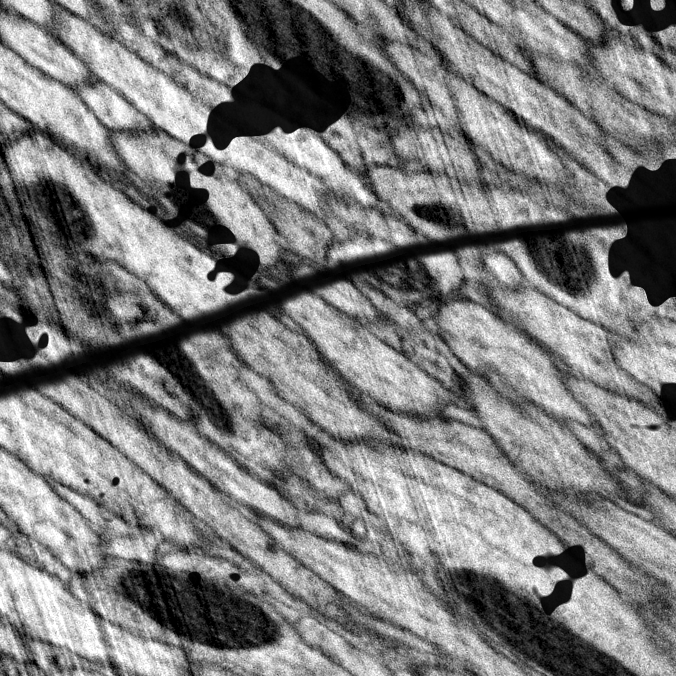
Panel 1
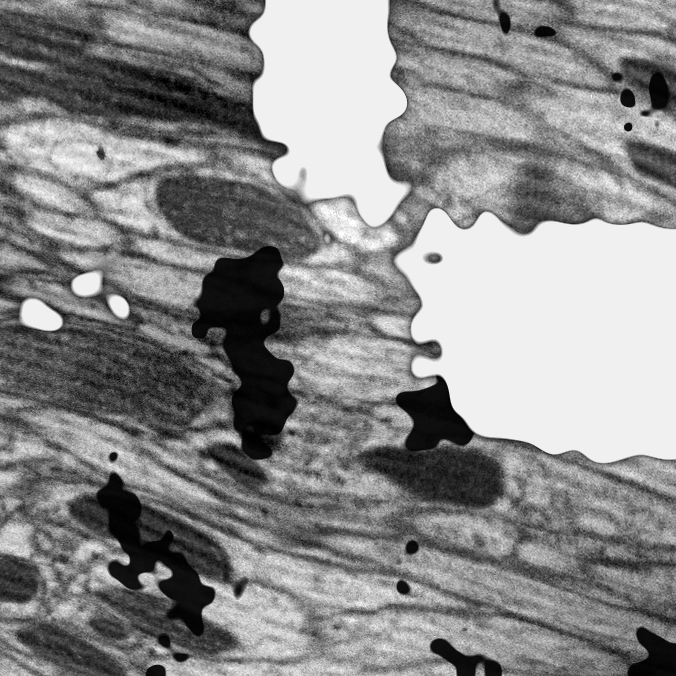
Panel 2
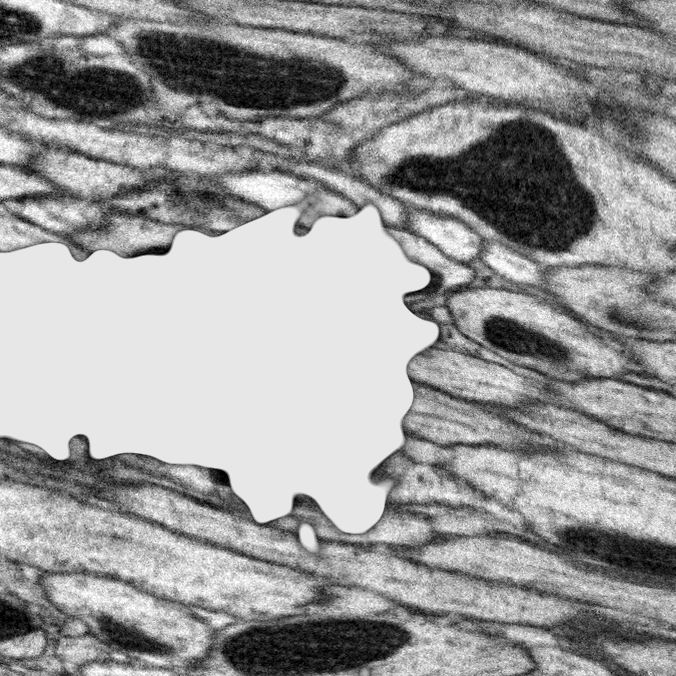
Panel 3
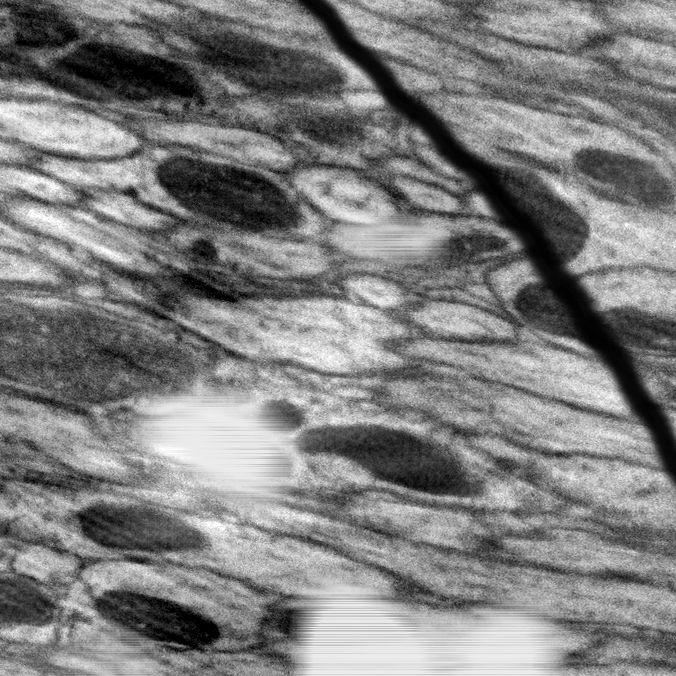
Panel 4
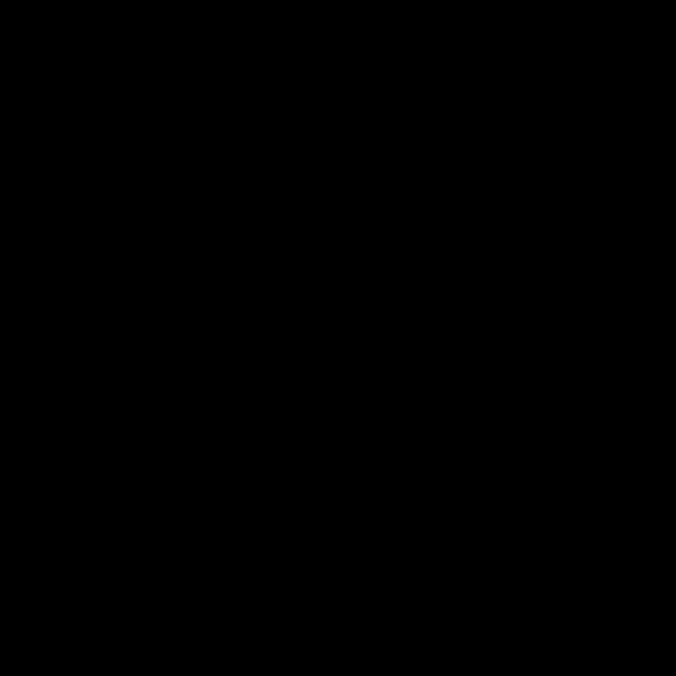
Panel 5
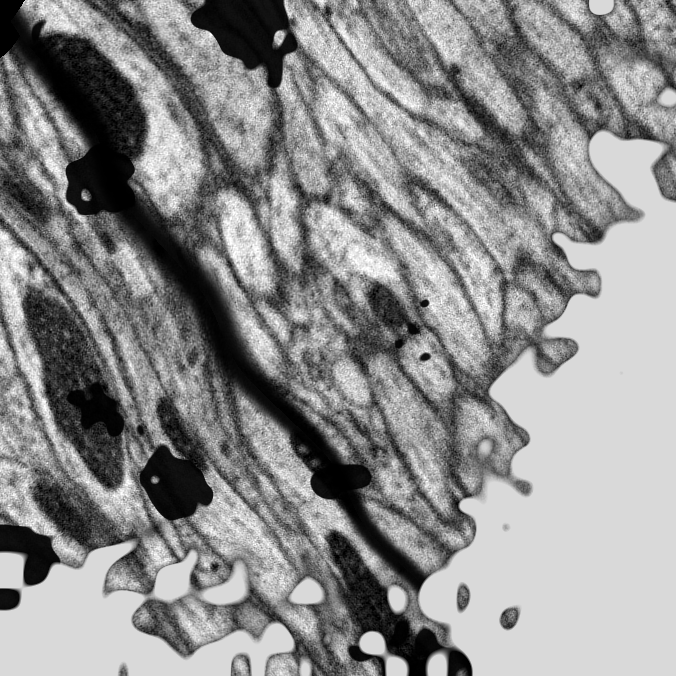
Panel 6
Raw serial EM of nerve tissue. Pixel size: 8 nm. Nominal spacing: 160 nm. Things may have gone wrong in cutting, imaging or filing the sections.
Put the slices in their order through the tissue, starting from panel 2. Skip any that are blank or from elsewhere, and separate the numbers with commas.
2, 4, 3, 1, 6

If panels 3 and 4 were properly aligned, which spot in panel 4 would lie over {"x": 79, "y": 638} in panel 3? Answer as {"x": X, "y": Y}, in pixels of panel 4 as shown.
{"x": 95, "y": 628}

